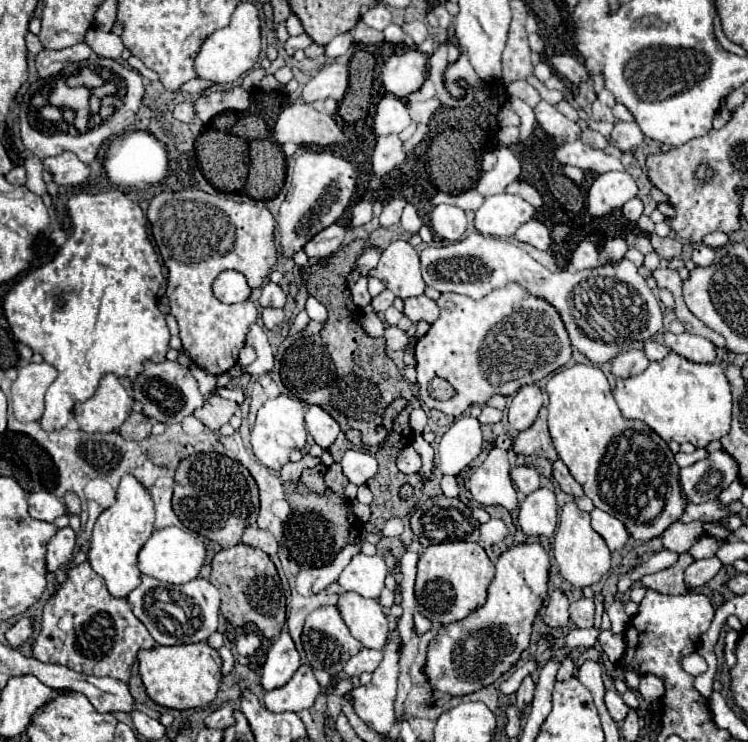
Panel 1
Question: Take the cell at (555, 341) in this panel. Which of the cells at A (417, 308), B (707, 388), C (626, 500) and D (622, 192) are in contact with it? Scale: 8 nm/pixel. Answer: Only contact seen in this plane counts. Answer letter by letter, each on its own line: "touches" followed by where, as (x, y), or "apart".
A: touches (439, 312)
B: apart
C: touches (555, 371)
D: apart

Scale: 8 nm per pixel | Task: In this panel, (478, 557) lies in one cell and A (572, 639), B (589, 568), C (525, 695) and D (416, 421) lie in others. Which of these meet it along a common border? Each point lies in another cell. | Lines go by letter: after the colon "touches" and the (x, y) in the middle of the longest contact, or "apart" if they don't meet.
A: apart
B: apart
C: apart
D: apart

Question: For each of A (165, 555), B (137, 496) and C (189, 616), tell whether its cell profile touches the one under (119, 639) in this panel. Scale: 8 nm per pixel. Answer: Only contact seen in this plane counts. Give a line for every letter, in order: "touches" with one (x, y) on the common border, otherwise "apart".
A: apart
B: touches (104, 582)
C: touches (141, 622)

